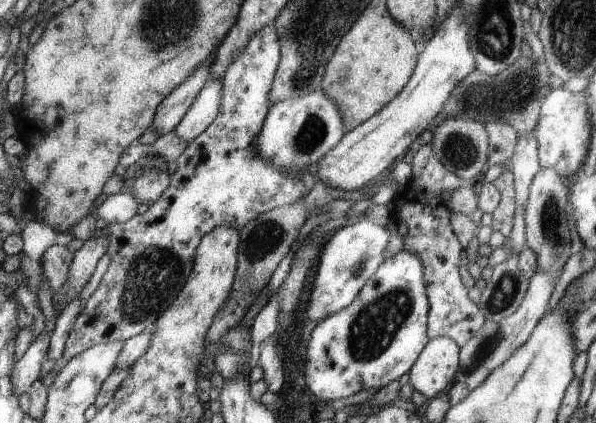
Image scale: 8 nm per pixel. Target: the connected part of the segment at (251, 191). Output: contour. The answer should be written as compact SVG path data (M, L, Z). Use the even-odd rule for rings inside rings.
M271 23L262 27L250 43L242 49L238 59L230 63L222 79L222 99L218 117L193 139L184 153L176 159L177 169L171 175L172 182L165 193L158 197L148 210L136 214L124 223L103 225L108 231L108 251L111 263L104 273L98 287L86 301L86 306L75 319L72 331L68 334L62 359L64 363L75 355L81 354L94 345L106 345L115 341L128 341L153 324L168 310L193 271L194 256L201 245L202 237L209 234L215 227L228 225L240 231L252 219L260 217L275 207L292 205L305 197L304 182L282 173L272 167L262 155L254 149L254 139L258 138L270 101L268 93L272 87L274 75L281 63L281 42L277 28Z

